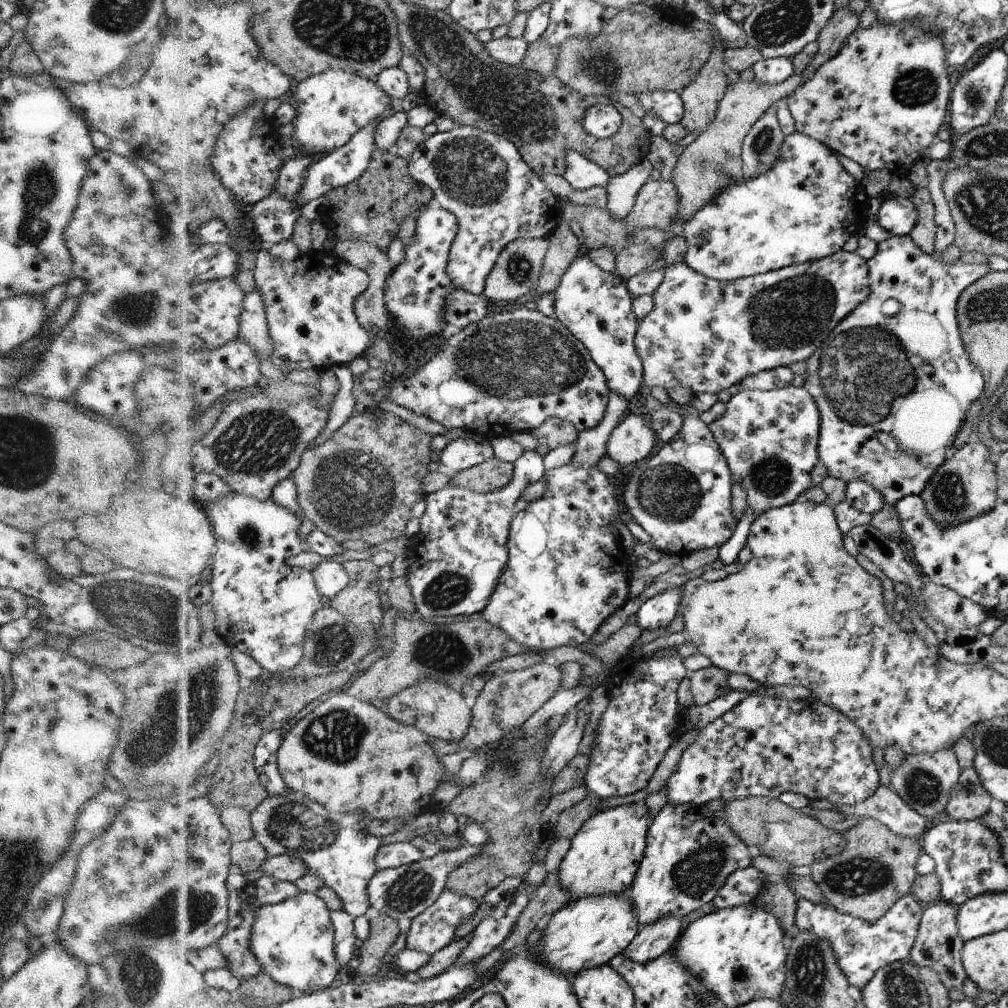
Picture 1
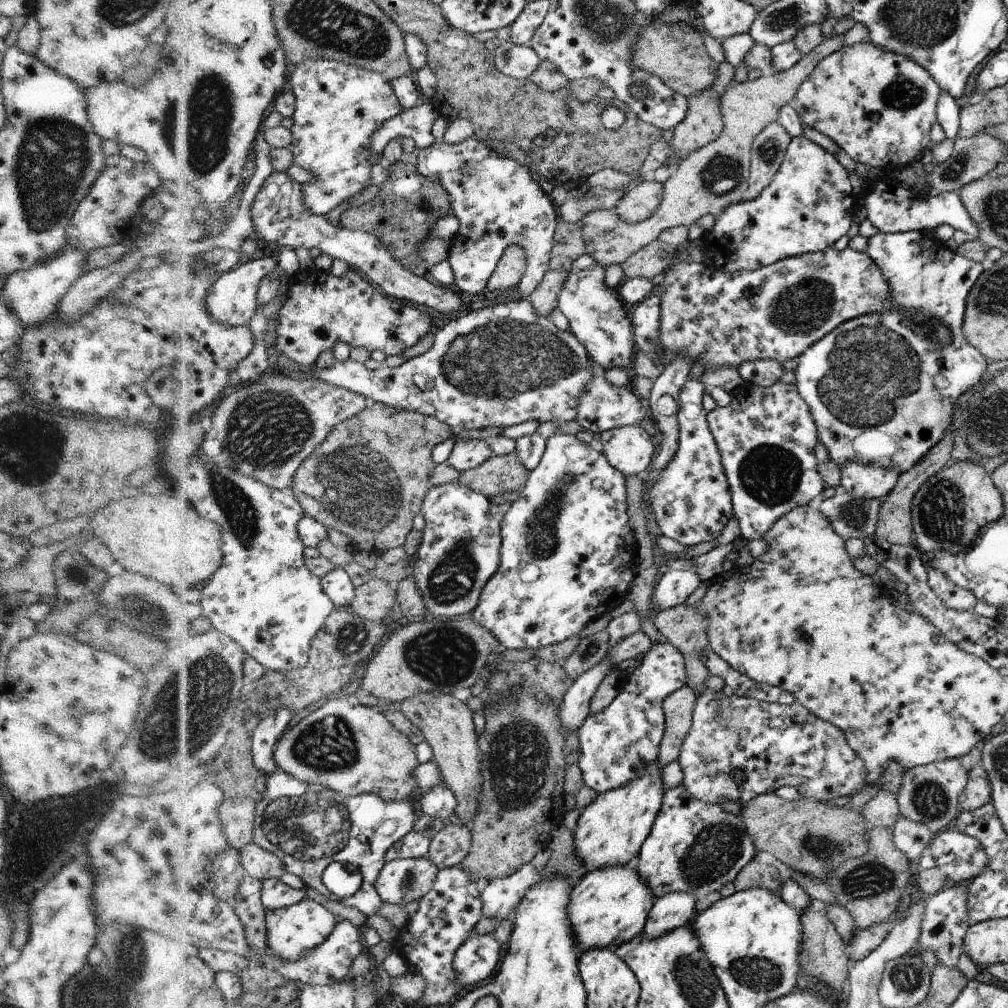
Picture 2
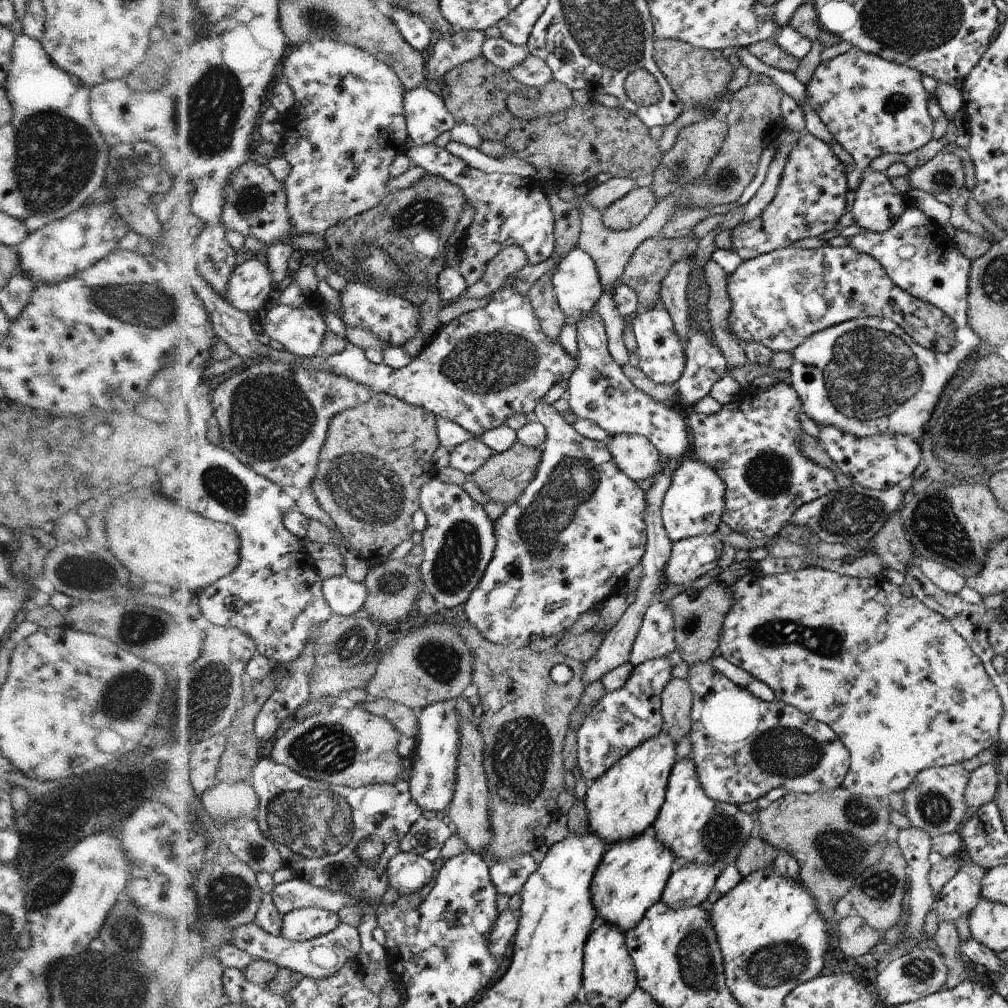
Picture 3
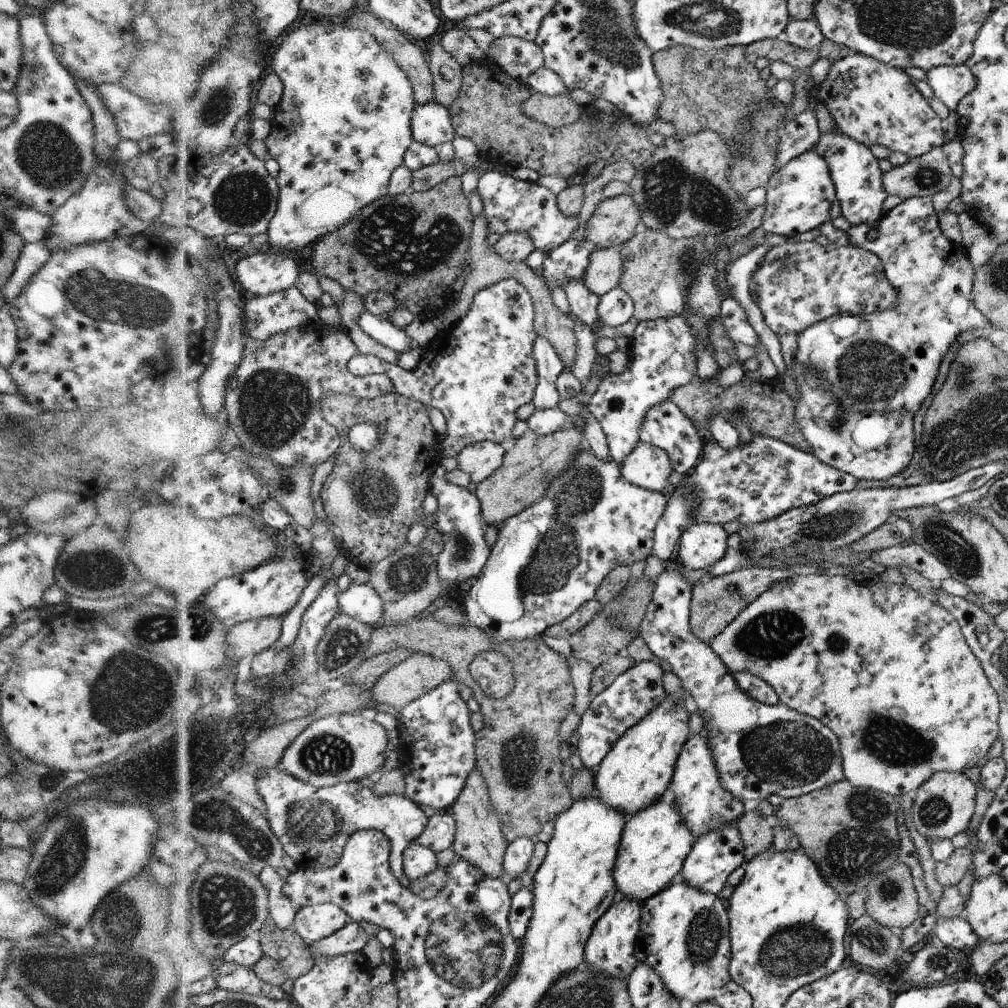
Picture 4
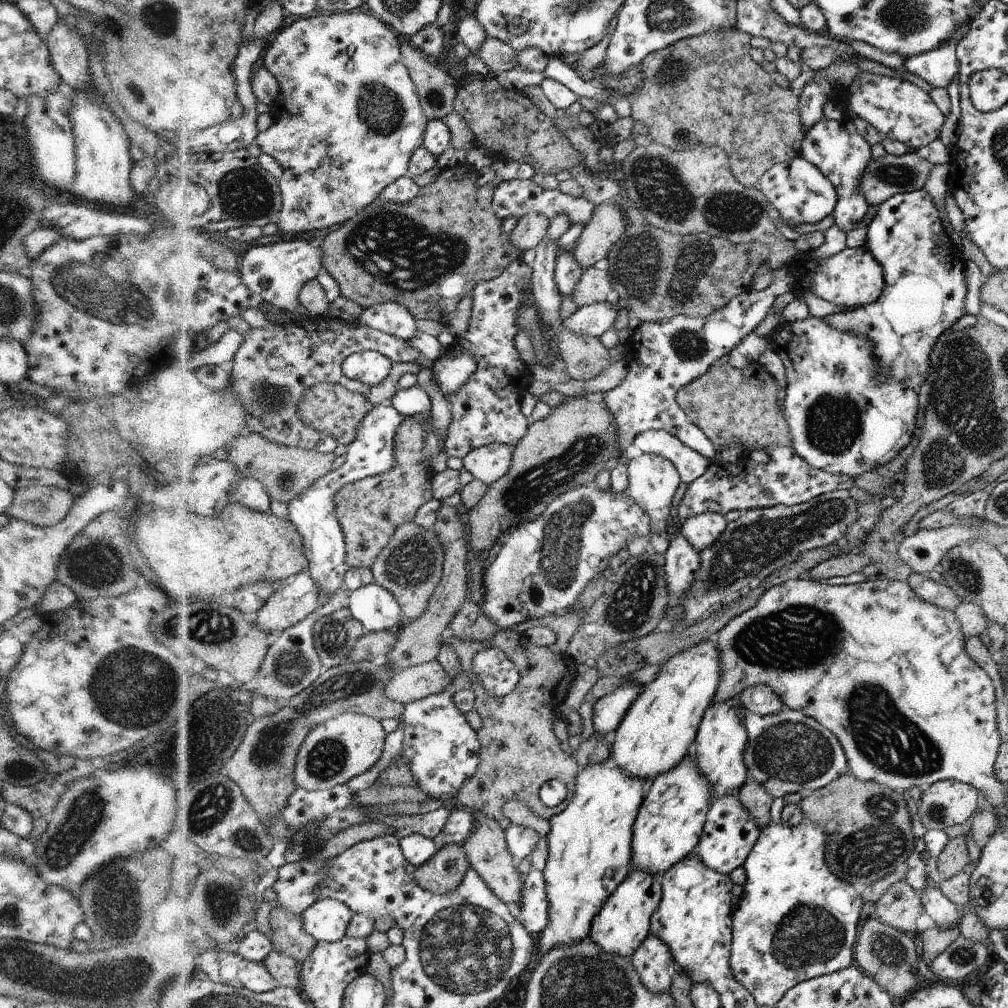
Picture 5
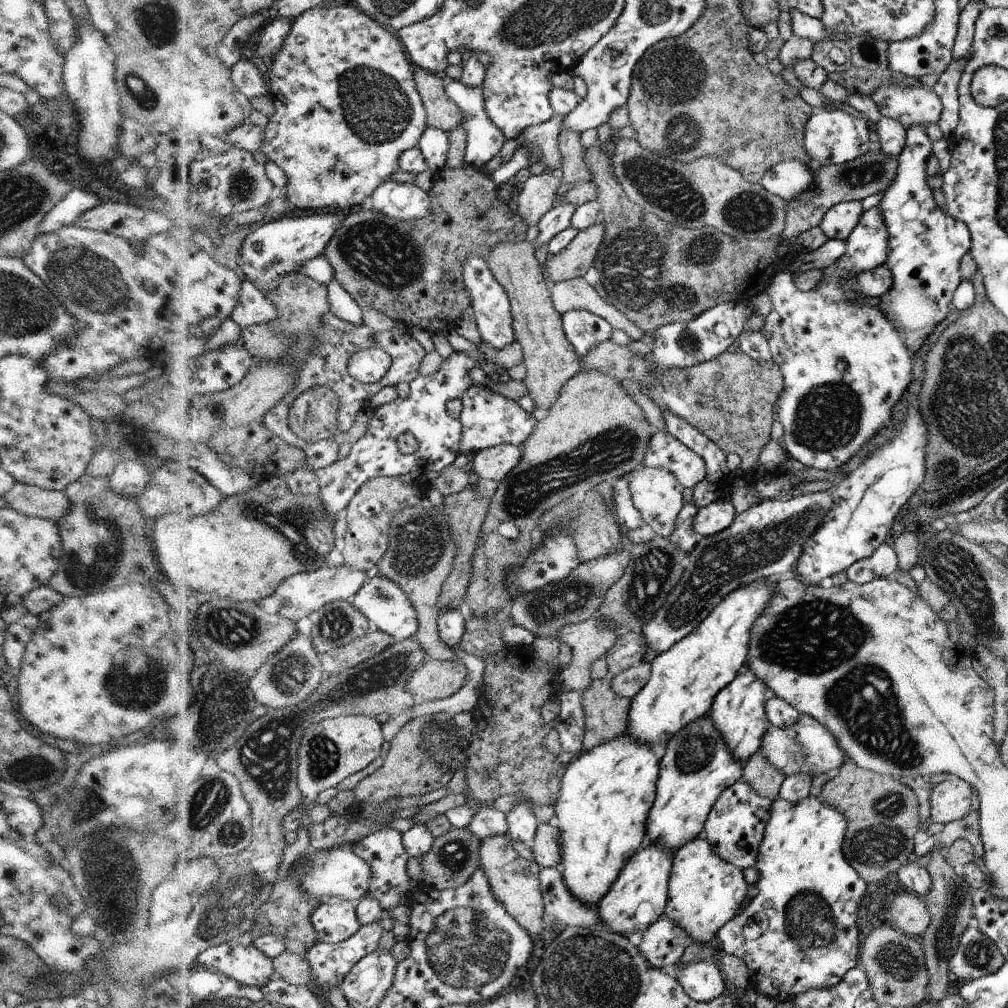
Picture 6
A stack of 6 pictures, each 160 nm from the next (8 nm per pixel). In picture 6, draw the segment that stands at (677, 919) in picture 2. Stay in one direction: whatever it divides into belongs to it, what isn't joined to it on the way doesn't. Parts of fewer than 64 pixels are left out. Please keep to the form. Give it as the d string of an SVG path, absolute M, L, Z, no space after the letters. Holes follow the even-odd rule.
M741 778L718 798L705 823L702 836L713 844L713 849L721 858L745 871L749 867L757 866L765 828L772 814L773 799L758 795L754 788Z

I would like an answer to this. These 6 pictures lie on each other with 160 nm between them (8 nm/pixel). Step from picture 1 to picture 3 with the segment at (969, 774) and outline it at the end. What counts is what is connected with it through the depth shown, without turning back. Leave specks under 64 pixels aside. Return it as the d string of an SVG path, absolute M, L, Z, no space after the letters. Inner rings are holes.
M986 763L975 768L970 777L969 788L965 789L966 802L972 808L981 808L994 801L999 782L996 764Z

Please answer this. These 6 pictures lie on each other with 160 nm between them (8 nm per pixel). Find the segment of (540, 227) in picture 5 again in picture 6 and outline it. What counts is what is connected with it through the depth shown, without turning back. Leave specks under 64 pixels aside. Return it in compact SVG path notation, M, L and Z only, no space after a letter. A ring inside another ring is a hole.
M544 171L540 176L531 175L524 182L517 197L517 212L527 226L537 226L540 218L556 204L557 190L561 184L562 178L552 176L550 171Z

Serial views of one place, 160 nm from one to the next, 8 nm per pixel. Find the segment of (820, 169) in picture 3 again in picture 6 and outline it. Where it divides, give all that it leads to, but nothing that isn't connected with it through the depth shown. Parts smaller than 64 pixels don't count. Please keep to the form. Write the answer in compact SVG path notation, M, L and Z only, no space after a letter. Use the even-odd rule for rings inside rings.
M789 160L770 169L759 184L771 194L784 198L788 205L794 198L810 190L815 177L812 165L806 166L798 160Z

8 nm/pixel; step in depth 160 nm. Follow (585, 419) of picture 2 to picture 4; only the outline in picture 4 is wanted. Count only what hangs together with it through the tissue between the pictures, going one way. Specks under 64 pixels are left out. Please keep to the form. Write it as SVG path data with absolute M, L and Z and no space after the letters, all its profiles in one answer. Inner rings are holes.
M572 279L562 288L566 293L574 318L579 318L586 326L590 326L593 333L594 330L604 326L597 313L599 296L590 292L582 280ZM670 399L651 406L644 414L639 426L639 440L650 443L669 454L673 470L688 476L691 470L699 463L704 443L704 434L694 422L678 408Z

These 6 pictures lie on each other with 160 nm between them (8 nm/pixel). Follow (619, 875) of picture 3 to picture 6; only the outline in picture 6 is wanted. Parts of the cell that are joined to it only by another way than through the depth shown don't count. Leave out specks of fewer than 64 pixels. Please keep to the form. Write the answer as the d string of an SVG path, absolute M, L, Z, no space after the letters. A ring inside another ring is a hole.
M710 714L698 718L668 740L661 752L661 774L657 799L649 814L646 841L668 846L672 852L702 835L717 800L744 776L744 764L722 740Z

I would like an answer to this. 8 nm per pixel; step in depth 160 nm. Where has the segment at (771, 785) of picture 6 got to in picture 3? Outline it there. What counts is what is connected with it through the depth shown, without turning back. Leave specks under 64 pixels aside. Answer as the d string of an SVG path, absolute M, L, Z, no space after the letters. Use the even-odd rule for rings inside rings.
M750 837L734 865L744 878L757 870L773 866L773 862L778 855L778 850L771 847L762 838Z

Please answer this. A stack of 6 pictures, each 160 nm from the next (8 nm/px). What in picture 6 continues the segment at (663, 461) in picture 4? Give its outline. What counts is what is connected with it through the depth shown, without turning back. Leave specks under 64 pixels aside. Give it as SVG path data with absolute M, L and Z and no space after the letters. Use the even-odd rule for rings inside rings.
M643 464L630 474L629 490L633 506L640 512L643 523L649 525L655 534L669 538L674 533L677 518L684 509L683 490L677 476L662 468L646 468Z

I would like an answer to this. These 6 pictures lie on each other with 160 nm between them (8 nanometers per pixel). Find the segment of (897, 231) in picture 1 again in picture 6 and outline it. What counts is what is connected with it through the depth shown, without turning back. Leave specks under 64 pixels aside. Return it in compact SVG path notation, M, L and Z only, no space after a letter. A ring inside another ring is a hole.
M837 108L812 116L805 130L804 142L805 150L809 152L816 166L844 164L872 150L867 120L856 118ZM858 200L840 202L830 206L822 216L822 222L818 224L826 238L838 238L846 241L861 222L865 213L864 203Z

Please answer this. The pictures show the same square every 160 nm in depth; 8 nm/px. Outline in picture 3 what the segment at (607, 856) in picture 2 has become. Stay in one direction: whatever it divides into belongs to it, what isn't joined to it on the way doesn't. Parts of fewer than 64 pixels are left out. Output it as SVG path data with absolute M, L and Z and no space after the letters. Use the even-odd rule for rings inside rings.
M662 731L622 757L612 769L588 785L584 800L589 830L606 843L616 844L645 832L660 816L669 777L677 762L676 740Z

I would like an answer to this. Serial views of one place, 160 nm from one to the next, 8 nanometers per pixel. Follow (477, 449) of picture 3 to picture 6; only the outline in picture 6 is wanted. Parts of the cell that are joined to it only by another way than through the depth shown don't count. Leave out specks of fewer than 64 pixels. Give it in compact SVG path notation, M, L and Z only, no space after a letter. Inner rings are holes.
M502 444L493 448L480 450L470 458L471 475L474 479L502 482L508 472L522 460L522 450L518 445Z

